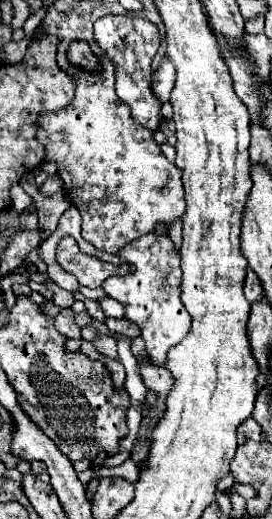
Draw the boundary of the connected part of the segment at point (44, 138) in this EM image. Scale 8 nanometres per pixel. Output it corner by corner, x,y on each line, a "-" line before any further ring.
109,69
107,79
99,77
97,81
83,81
83,85
77,85
75,97
65,109
41,113
37,119
37,141
45,147
45,155
57,163
57,175
65,181
65,193
73,199
83,217
83,239
107,253
121,251
127,243
145,233
163,233
165,229
159,227
159,223
171,223
175,217
181,217
185,209
181,169
165,159
149,129
133,123
127,105
117,99
113,85
115,75

